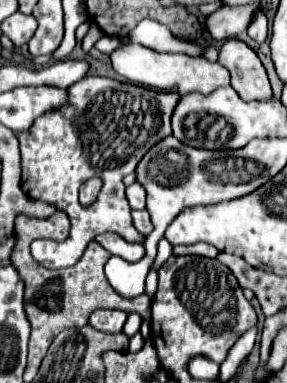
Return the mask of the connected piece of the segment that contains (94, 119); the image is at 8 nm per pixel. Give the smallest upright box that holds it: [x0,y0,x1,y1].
[18,77,180,269]

